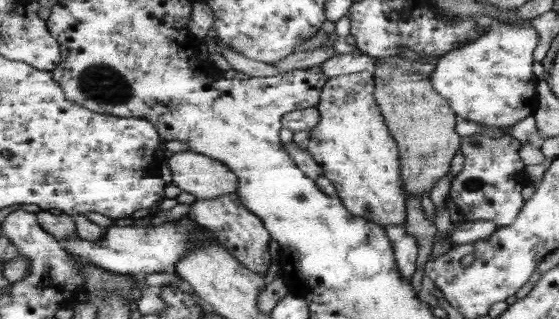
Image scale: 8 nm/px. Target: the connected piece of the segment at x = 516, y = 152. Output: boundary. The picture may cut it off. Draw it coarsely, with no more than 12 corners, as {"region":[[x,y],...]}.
{"region":[[465,136],[448,195],[466,221],[513,224],[522,143]]}

